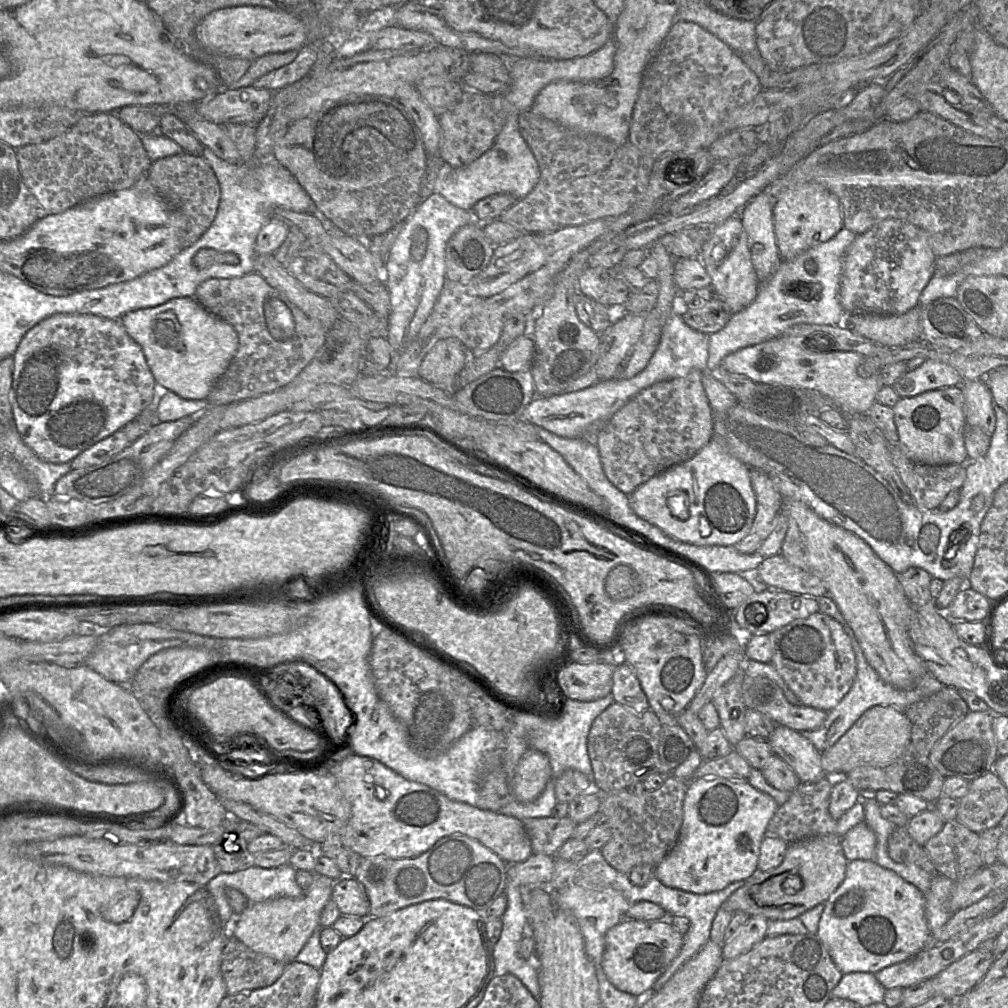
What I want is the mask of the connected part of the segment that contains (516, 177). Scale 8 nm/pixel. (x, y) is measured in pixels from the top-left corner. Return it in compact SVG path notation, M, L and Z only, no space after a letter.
M501 93L491 94L492 106L504 124L493 146L474 162L453 168L445 163L438 175L434 192L458 208L469 210L477 202L499 193L513 195L517 201L526 197L540 178L538 162L519 128L520 113Z

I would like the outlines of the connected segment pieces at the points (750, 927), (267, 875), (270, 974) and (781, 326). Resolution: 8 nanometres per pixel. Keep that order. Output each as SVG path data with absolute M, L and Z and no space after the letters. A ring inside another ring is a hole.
M752 915L737 932L722 944L723 960L733 959L749 951L767 933L768 920L762 915Z
M283 865L276 868L261 868L257 866L248 866L245 869L232 872L232 873L220 873L206 884L207 891L214 899L217 913L223 924L226 927L226 933L228 935L227 922L234 913L226 900L225 889L234 888L239 890L245 895L252 903L263 902L269 899L278 897L300 897L304 892L299 887L296 881L296 872L292 866Z
M230 938L221 956L227 994L264 988L276 982L287 963L255 952L237 938Z
M843 227L830 240L804 251L795 258L781 260L775 273L759 285L756 299L749 306L732 315L721 331L710 335L707 371L718 371L727 355L779 337L791 326L842 325L846 313L839 300L840 284L844 258L855 238L855 233ZM810 260L817 265L815 273L810 273L806 269L806 264Z

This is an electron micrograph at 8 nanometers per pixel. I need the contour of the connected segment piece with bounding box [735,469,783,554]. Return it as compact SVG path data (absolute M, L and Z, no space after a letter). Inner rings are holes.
M750 469L751 485L756 497L756 515L749 533L735 547L743 554L757 551L776 525L783 496L763 472Z

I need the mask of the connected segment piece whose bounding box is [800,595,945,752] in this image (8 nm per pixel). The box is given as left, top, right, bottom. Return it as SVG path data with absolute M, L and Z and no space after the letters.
M824 595L816 597L816 599L819 605L819 613L828 615L839 622L842 625L845 633L849 636L855 654L857 668L855 680L851 689L835 708L827 712L827 717L824 723L818 729L800 731L801 735L807 738L817 750L823 752L832 747L852 727L852 725L863 715L866 710L874 706L891 706L903 712L904 709L909 705L916 703L934 693L937 693L945 687L930 673L924 674L920 678L919 682L909 690L897 689L883 681L867 662L853 630L844 619L832 598L828 595Z

